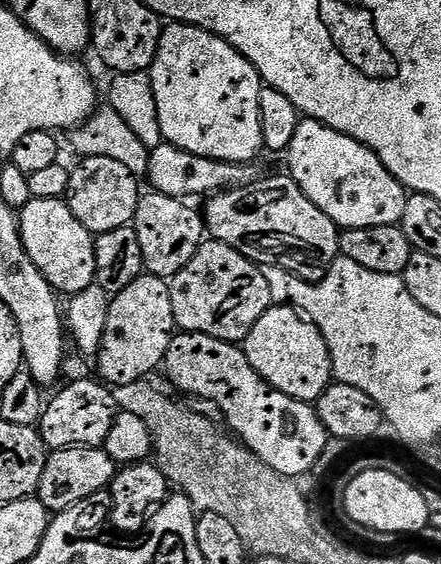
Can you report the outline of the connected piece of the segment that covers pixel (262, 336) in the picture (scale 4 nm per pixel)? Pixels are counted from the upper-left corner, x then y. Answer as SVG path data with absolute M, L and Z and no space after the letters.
M270 305L267 313L255 321L251 333L243 341L243 350L247 361L251 361L251 369L259 373L263 381L267 381L276 391L287 393L287 397L295 397L299 401L313 405L328 387L334 382L331 353L327 349L327 341L323 341L323 333L314 323L309 322L295 307L288 305Z

